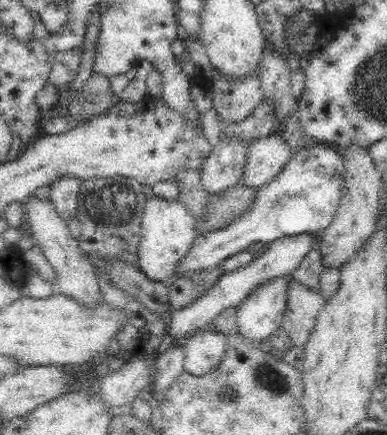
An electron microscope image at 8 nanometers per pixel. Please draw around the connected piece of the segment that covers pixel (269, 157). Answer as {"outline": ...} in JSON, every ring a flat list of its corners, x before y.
{"outline":[[279,131,253,139,247,150,242,184,260,188,275,179,294,152]]}

